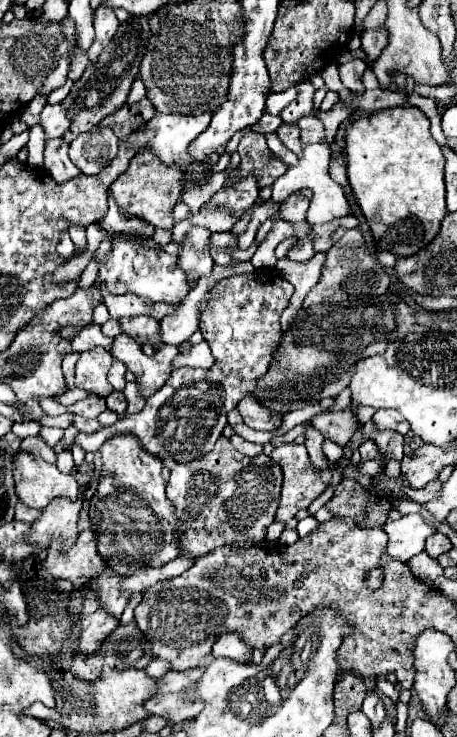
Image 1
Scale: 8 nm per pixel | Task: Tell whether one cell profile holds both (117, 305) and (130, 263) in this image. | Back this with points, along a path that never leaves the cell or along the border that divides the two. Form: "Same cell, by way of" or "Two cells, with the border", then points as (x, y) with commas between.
Two cells, with the border (97, 281), (103, 282), (112, 294), (124, 295), (132, 293), (137, 297), (145, 299), (145, 301), (149, 301), (150, 304), (171, 305), (174, 308)

